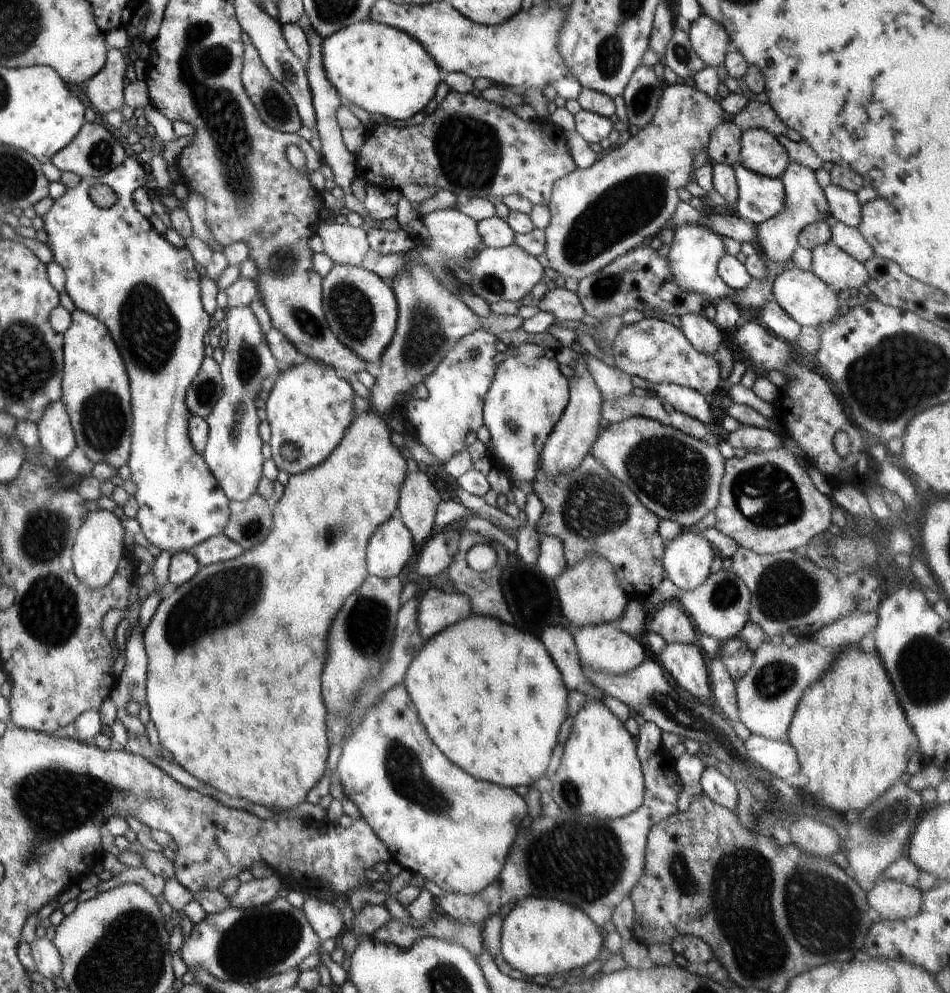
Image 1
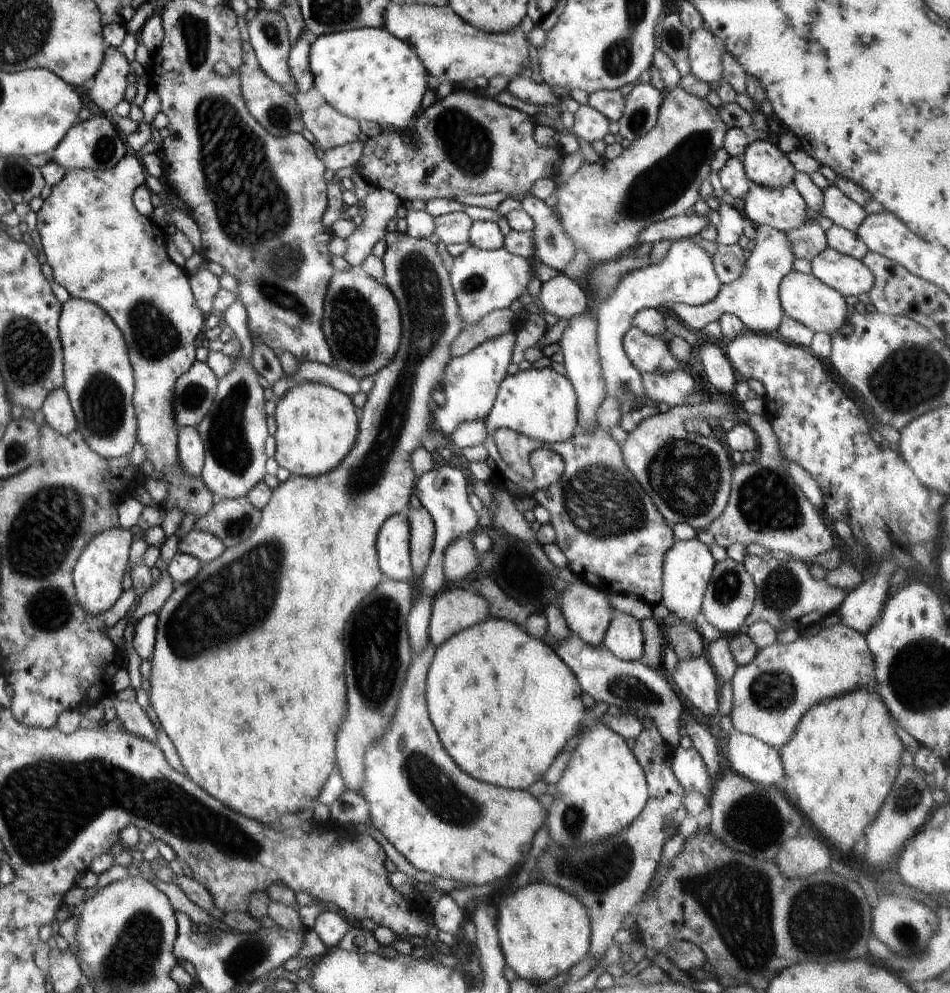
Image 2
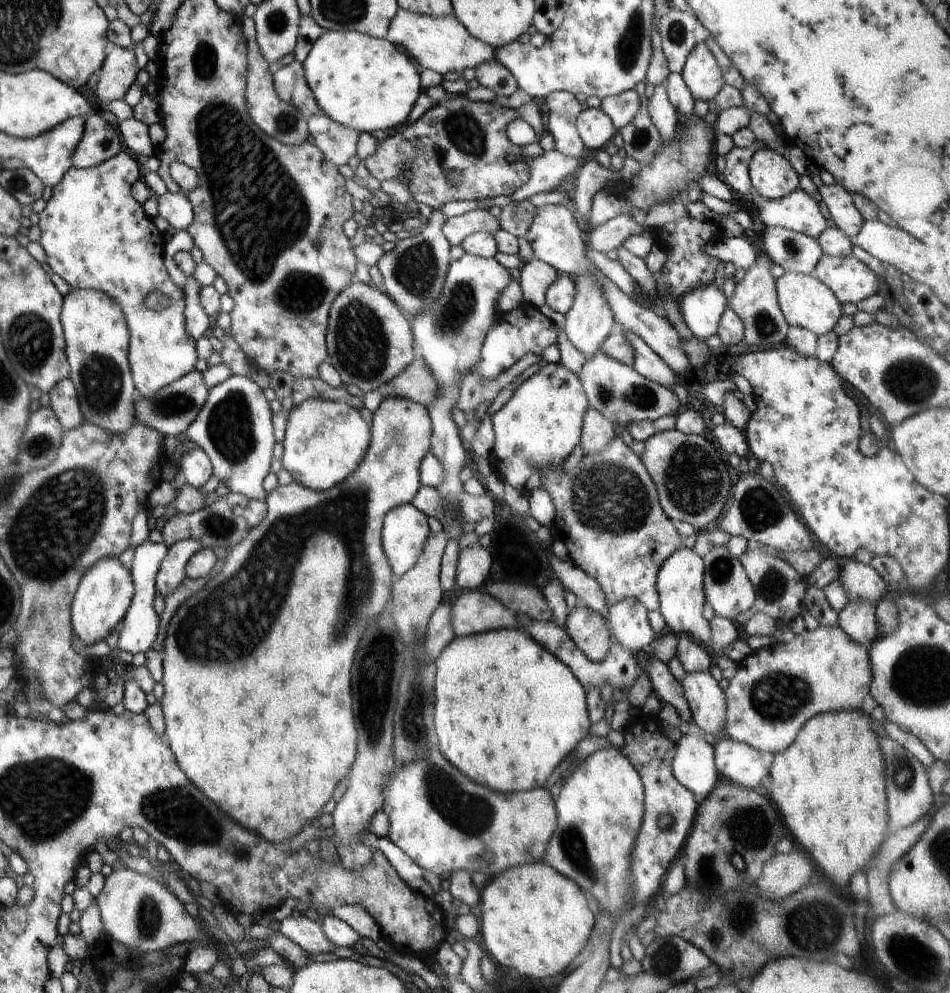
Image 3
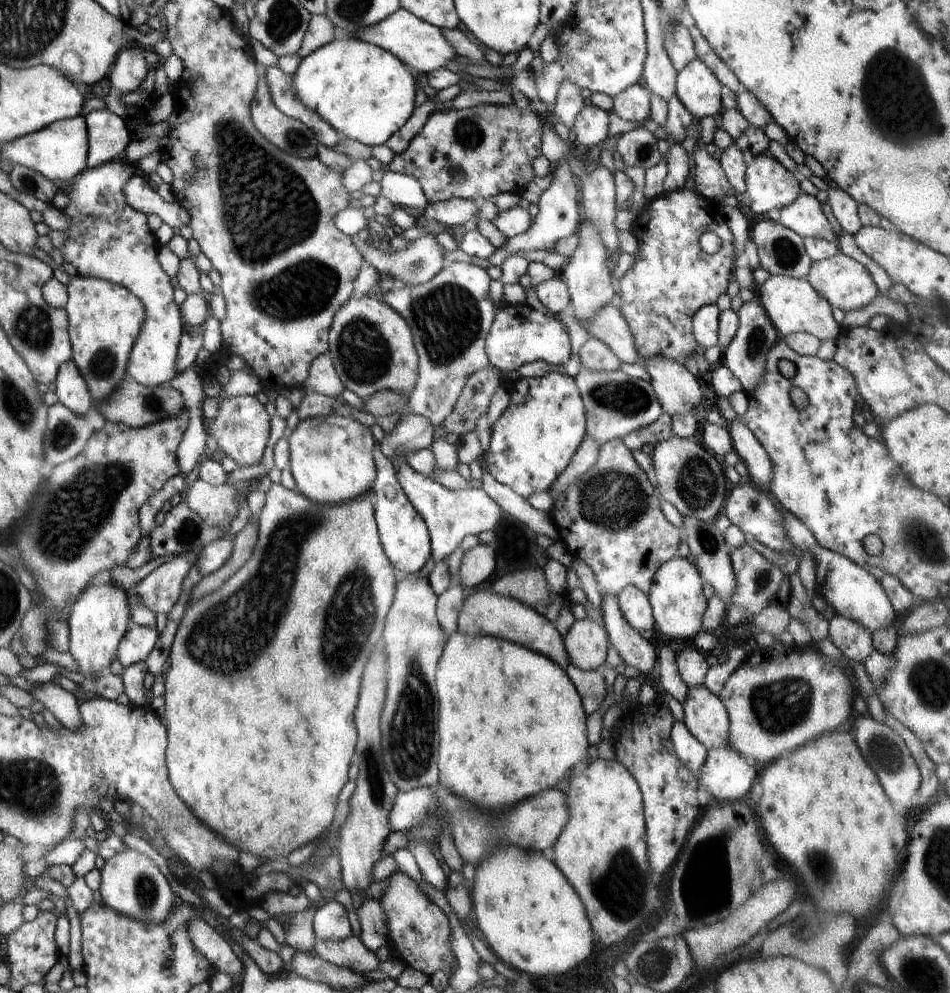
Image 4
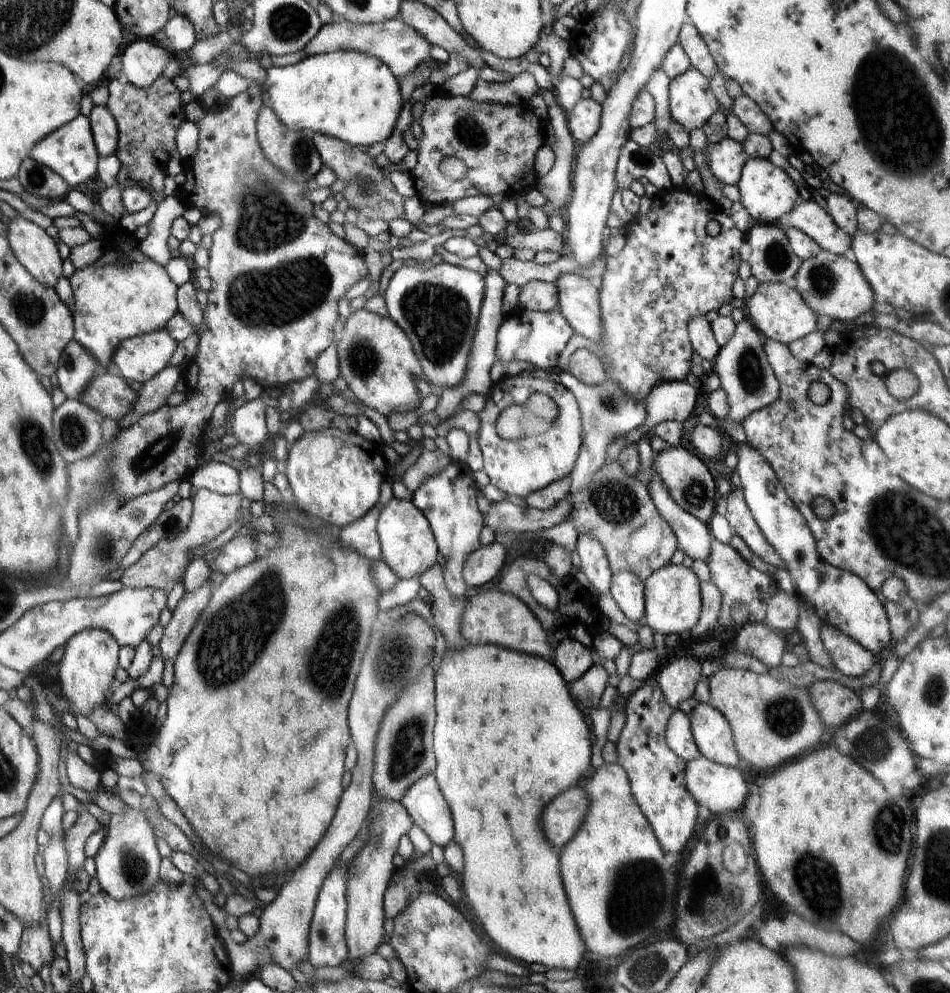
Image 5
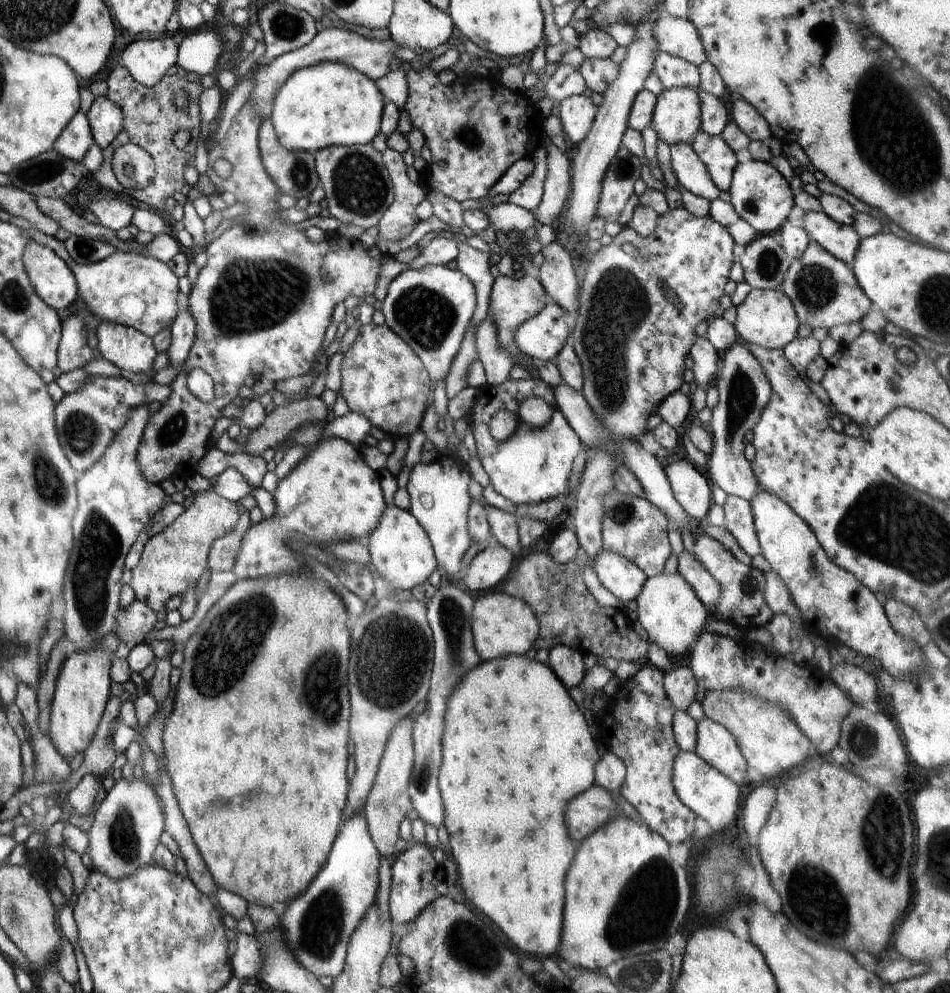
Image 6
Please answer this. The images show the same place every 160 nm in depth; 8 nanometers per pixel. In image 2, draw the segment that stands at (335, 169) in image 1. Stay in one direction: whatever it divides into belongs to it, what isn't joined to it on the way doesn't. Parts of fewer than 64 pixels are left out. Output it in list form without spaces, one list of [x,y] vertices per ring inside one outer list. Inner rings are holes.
[[[399,231],[387,232],[384,238],[385,249],[383,253],[382,262],[385,268],[384,275],[384,285],[386,285],[390,292],[395,296],[396,302],[400,307],[400,312],[402,315],[402,338],[400,341],[399,349],[396,351],[396,356],[392,359],[392,362],[385,366],[383,369],[380,369],[374,376],[374,387],[372,391],[367,396],[366,404],[363,406],[363,414],[362,420],[359,422],[359,433],[356,437],[355,445],[352,447],[352,450],[348,453],[348,456],[334,469],[331,470],[330,473],[326,473],[325,475],[320,475],[319,477],[297,477],[296,475],[291,476],[286,482],[280,483],[271,494],[270,502],[268,506],[261,512],[261,521],[256,525],[256,528],[251,532],[251,535],[246,537],[246,540],[238,545],[230,548],[226,548],[226,550],[221,554],[220,558],[214,559],[212,562],[203,563],[203,567],[200,569],[200,572],[196,575],[196,578],[193,578],[190,582],[187,582],[183,585],[176,585],[175,589],[172,591],[170,598],[164,603],[164,606],[158,612],[158,622],[155,636],[155,647],[152,653],[151,664],[151,677],[149,679],[151,688],[148,691],[148,697],[150,702],[152,702],[152,706],[154,706],[154,710],[156,711],[159,724],[162,725],[162,728],[166,731],[166,734],[169,736],[172,744],[174,744],[174,748],[176,748],[176,752],[180,757],[181,764],[184,768],[184,773],[187,775],[189,779],[192,779],[200,788],[204,788],[204,790],[211,794],[216,800],[223,802],[228,808],[251,818],[252,820],[261,822],[263,824],[268,824],[270,822],[275,822],[279,820],[279,818],[283,814],[288,814],[288,812],[297,813],[299,810],[304,810],[304,808],[312,807],[316,804],[316,800],[321,793],[321,790],[324,788],[325,782],[328,780],[328,777],[331,775],[333,768],[335,767],[335,754],[336,754],[336,734],[338,734],[338,730],[340,730],[340,724],[342,724],[342,720],[344,720],[344,712],[346,712],[346,684],[344,684],[344,646],[342,646],[342,640],[344,640],[344,626],[348,625],[349,617],[352,614],[352,611],[363,601],[363,598],[370,594],[380,583],[382,577],[384,576],[383,572],[380,570],[379,562],[376,554],[376,541],[379,535],[380,527],[394,515],[407,514],[410,506],[410,496],[412,496],[412,490],[415,488],[415,483],[418,478],[415,476],[415,472],[411,467],[411,454],[414,453],[417,449],[422,446],[427,446],[423,442],[424,436],[430,432],[432,429],[432,415],[431,410],[428,407],[428,400],[430,400],[430,392],[436,387],[442,376],[443,370],[446,368],[446,365],[449,363],[450,358],[450,344],[451,342],[460,334],[461,330],[464,330],[463,321],[459,315],[459,308],[457,305],[457,300],[455,299],[454,289],[451,285],[451,276],[447,267],[443,265],[442,259],[440,255],[438,255],[438,247],[441,245],[437,245],[433,243],[431,240],[427,238],[414,238],[412,235],[408,233],[401,233]]]

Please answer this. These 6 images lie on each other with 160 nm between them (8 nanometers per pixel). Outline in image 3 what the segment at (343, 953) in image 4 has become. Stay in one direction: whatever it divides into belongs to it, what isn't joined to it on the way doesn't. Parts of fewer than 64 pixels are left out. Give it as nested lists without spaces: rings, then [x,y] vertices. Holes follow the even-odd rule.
[[[294,913],[280,922],[279,931],[306,952],[320,954],[330,952],[335,944],[324,934],[319,919],[312,914]]]

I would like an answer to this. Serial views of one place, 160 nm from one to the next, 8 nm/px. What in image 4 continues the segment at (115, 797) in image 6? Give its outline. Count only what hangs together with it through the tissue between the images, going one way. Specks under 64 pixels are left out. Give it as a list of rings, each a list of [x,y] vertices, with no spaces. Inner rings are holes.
[[[126,847],[126,850],[106,860],[100,872],[100,894],[104,906],[146,924],[162,924],[168,916],[172,916],[172,906],[176,904],[177,897],[158,866],[144,854]]]

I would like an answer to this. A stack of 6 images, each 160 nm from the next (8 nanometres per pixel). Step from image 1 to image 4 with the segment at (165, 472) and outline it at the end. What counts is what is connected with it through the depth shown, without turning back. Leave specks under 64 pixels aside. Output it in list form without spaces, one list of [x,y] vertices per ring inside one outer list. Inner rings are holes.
[[[119,158],[106,162],[98,168],[86,168],[84,172],[76,174],[68,182],[68,188],[62,193],[69,198],[69,202],[61,211],[67,216],[67,220],[71,221],[71,225],[62,230],[66,234],[66,242],[60,251],[64,256],[64,262],[72,264],[76,268],[78,276],[98,278],[98,280],[106,280],[112,284],[124,286],[136,298],[140,298],[140,302],[144,304],[146,320],[142,320],[140,332],[134,342],[128,366],[126,366],[126,373],[140,386],[150,388],[170,382],[176,376],[183,321],[175,300],[174,280],[170,279],[170,276],[160,267],[158,259],[160,245],[156,236],[148,230],[147,215],[128,206],[126,198],[124,198],[124,190],[122,190],[124,184],[138,172],[128,160]]]

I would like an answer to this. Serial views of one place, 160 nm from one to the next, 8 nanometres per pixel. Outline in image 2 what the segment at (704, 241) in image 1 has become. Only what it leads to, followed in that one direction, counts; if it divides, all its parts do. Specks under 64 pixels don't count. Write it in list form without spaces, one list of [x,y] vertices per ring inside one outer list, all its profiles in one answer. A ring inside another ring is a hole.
[[[688,238],[674,241],[668,254],[658,265],[647,265],[643,268],[634,269],[626,273],[617,284],[615,293],[605,302],[595,304],[595,317],[598,323],[597,345],[601,362],[601,371],[605,380],[605,396],[606,398],[616,399],[621,404],[632,404],[632,408],[642,408],[652,403],[643,385],[642,375],[636,370],[636,367],[630,362],[626,356],[622,337],[624,333],[631,327],[631,318],[642,308],[657,308],[660,305],[668,303],[684,303],[685,305],[699,307],[703,304],[712,302],[717,298],[720,282],[716,271],[714,270],[713,260],[706,252],[697,246]]]

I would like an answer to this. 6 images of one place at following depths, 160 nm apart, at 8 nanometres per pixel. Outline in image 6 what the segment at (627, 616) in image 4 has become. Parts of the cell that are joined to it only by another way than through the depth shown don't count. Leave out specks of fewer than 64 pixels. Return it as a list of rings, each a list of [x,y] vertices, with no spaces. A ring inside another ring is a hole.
[[[602,549],[590,564],[598,580],[624,603],[621,610],[626,615],[628,600],[637,600],[637,596],[646,582],[647,576],[639,566],[625,559],[621,554]]]

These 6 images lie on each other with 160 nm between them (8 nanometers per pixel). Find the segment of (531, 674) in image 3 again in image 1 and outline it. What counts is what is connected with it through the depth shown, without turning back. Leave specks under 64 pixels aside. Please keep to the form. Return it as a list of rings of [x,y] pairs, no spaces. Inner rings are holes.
[[[471,615],[469,618],[448,626],[444,632],[440,632],[436,638],[424,642],[426,646],[414,656],[410,668],[406,670],[403,681],[403,688],[408,692],[412,706],[416,708],[416,714],[420,718],[420,724],[424,726],[424,730],[430,740],[434,742],[436,748],[456,766],[460,766],[462,770],[466,770],[470,776],[479,780],[488,780],[494,782],[498,786],[506,786],[506,788],[516,789],[519,786],[531,787],[536,781],[546,775],[552,752],[558,743],[558,733],[560,727],[566,719],[566,710],[568,710],[568,690],[562,682],[562,676],[556,668],[556,664],[552,662],[552,658],[548,656],[544,644],[532,636],[532,634],[524,634],[514,626],[508,626],[500,620],[492,617]]]

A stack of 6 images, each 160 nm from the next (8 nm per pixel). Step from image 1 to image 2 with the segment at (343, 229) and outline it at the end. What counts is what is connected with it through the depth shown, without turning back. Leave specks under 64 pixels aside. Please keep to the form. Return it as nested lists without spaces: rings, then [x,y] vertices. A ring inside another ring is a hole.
[[[378,189],[368,195],[364,200],[363,223],[357,227],[350,238],[344,239],[348,249],[342,258],[346,259],[353,269],[360,268],[362,261],[372,253],[374,245],[384,240],[386,228],[390,220],[398,219],[398,209],[404,204],[389,190]]]

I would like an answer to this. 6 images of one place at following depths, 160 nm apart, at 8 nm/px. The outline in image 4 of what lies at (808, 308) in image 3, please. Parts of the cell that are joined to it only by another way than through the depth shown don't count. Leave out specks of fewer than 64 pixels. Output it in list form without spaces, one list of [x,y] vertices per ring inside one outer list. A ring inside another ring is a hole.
[[[772,275],[764,284],[757,287],[756,295],[760,298],[766,316],[772,318],[772,324],[778,330],[781,339],[797,333],[810,334],[819,341],[828,338],[838,339],[842,326],[834,320],[833,307],[805,279]]]

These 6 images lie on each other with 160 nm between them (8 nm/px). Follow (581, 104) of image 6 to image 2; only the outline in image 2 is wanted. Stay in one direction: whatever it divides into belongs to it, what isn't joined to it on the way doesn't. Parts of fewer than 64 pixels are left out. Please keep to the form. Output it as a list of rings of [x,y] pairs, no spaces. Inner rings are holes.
[[[580,105],[578,111],[569,117],[569,127],[579,139],[592,144],[603,140],[609,133],[608,119],[590,105]]]

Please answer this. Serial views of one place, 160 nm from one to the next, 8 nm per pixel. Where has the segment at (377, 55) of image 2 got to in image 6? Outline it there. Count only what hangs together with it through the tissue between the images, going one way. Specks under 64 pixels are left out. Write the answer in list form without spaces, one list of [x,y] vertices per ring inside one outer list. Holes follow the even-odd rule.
[[[320,63],[297,70],[280,87],[273,98],[271,121],[280,144],[289,151],[306,151],[314,154],[316,151],[331,146],[363,145],[372,142],[380,133],[380,122],[384,96],[379,92],[374,80],[364,76],[364,73],[343,65],[342,63]]]

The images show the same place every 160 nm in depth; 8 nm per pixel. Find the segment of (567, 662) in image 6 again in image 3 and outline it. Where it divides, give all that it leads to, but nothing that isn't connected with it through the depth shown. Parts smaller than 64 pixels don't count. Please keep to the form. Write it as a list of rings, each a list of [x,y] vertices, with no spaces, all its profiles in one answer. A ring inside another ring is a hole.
[[[582,603],[565,618],[564,629],[582,654],[592,662],[602,662],[609,653],[609,632],[603,616]]]

